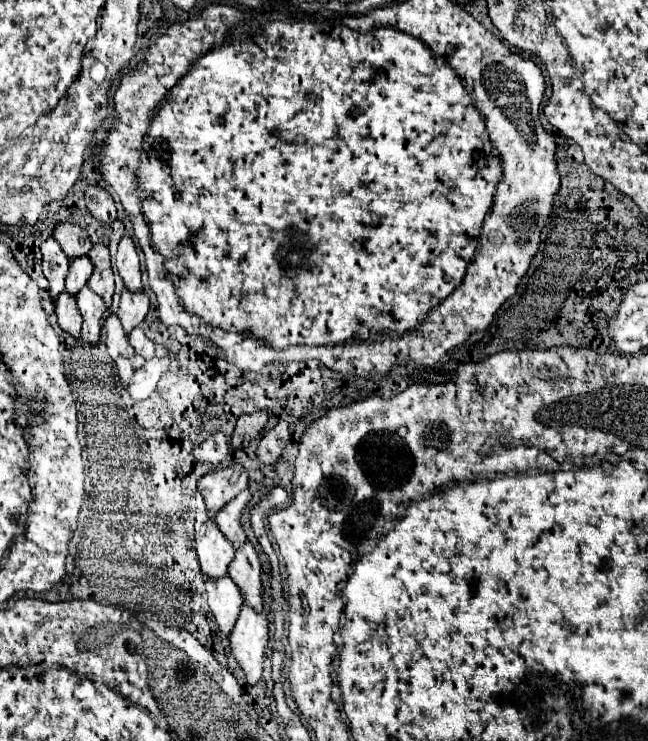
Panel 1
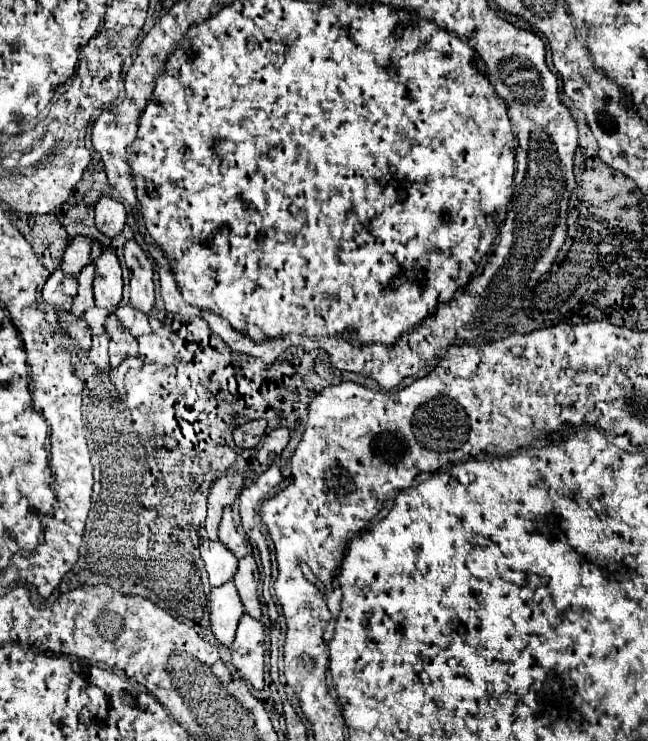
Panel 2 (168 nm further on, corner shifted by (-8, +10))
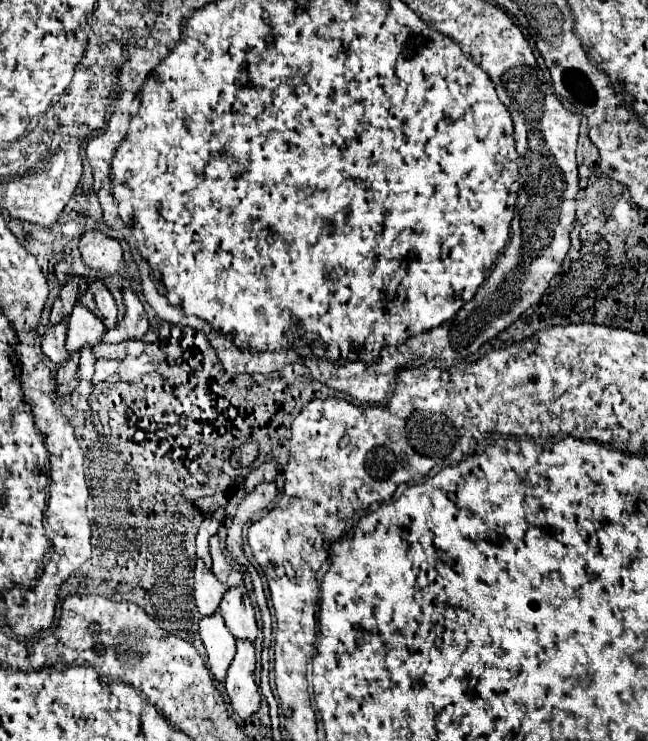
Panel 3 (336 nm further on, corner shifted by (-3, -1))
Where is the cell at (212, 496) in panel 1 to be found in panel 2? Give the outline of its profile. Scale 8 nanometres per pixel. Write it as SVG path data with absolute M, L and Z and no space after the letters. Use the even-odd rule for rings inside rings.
M238 472L226 474L212 482L210 492L208 492L208 516L206 516L206 524L204 524L210 540L216 540L216 536L218 536L218 524L220 524L224 506L228 506L236 500L242 486L244 486L244 478Z

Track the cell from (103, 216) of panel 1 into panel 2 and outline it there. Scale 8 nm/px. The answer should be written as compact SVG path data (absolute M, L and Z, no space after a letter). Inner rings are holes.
M100 196L100 200L96 202L96 228L102 234L114 238L122 232L124 224L126 224L126 210L122 202L110 196Z

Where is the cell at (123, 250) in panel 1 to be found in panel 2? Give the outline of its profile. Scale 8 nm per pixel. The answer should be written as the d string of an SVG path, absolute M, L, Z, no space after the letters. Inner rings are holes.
M136 240L124 244L124 260L130 270L130 304L142 312L150 312L154 306L154 264Z

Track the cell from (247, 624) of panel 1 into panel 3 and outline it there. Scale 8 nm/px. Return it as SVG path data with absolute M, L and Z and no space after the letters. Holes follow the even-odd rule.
M237 641L237 653L227 671L227 695L233 711L245 721L261 703L261 693L255 683L255 649L249 641Z

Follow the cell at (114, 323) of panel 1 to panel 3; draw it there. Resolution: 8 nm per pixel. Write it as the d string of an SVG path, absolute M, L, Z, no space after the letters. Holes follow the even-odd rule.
M97 361L95 363L95 375L93 375L93 385L105 381L109 375L115 375L119 369L119 361Z

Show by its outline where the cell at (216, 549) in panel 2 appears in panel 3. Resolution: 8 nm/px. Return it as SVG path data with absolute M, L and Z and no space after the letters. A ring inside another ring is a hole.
M197 565L195 567L195 587L193 587L193 597L195 597L195 605L199 609L199 613L203 617L213 615L219 611L219 603L223 599L223 595L227 593L227 585L217 581L215 575L205 567L205 565Z

